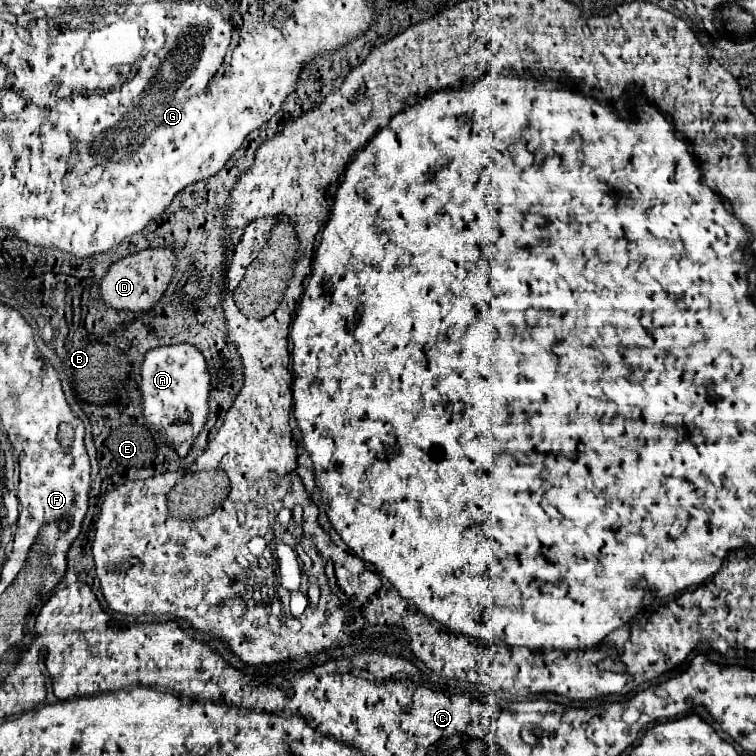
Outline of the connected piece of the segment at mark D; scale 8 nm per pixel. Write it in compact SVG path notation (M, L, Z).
M158 247L158 249L144 249L132 255L122 257L120 261L112 263L102 281L98 283L100 299L104 305L118 309L118 311L148 311L156 305L156 301L166 291L170 279L174 275L174 253L172 247Z

